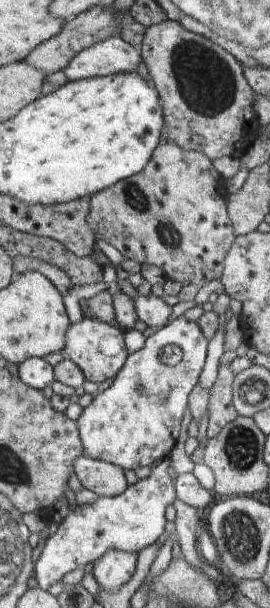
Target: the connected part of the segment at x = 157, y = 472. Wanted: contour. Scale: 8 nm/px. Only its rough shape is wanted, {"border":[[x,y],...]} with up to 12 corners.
{"border":[[169,457],[121,495],[78,505],[44,539],[34,586],[166,533]]}

